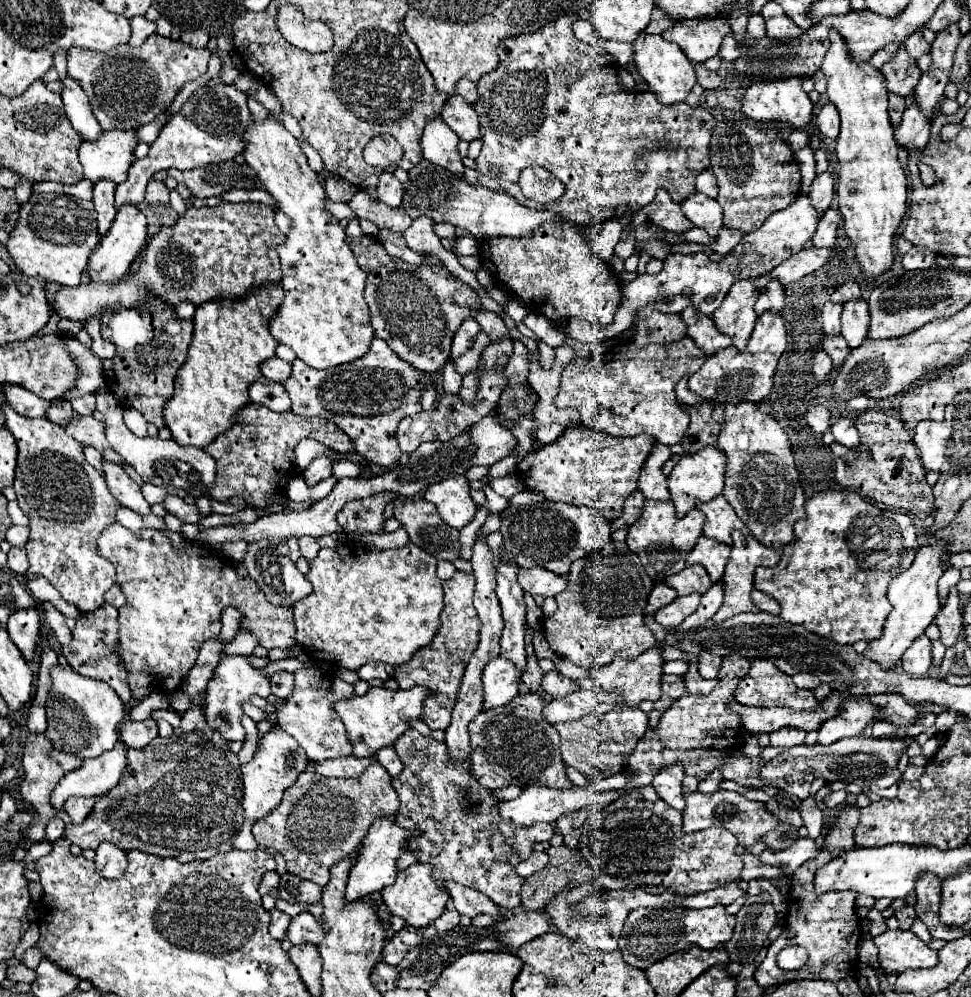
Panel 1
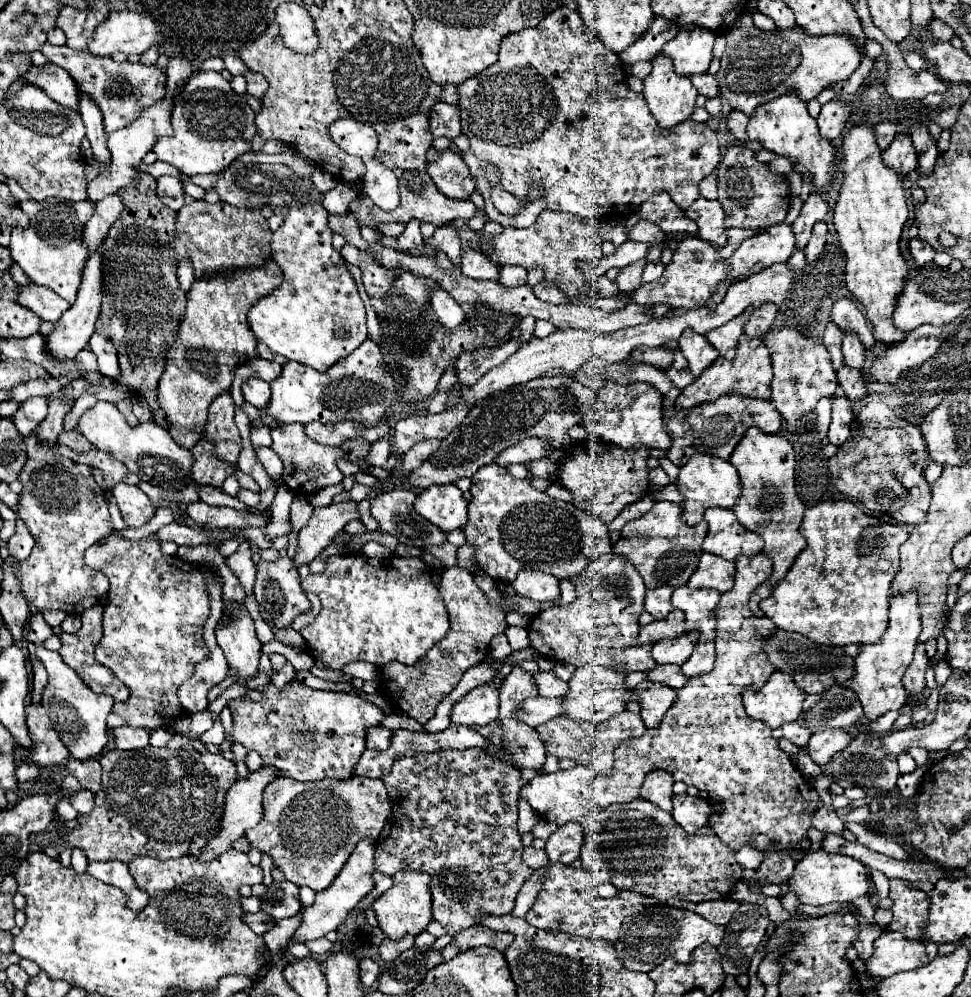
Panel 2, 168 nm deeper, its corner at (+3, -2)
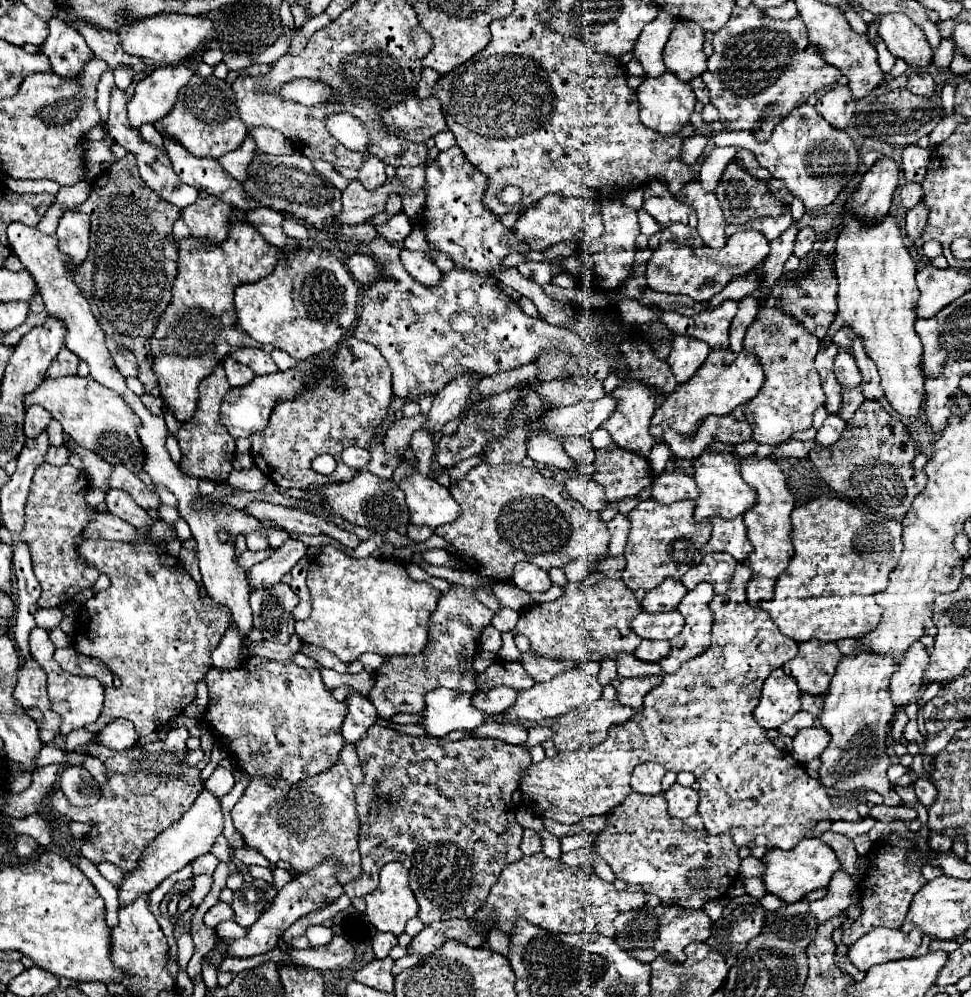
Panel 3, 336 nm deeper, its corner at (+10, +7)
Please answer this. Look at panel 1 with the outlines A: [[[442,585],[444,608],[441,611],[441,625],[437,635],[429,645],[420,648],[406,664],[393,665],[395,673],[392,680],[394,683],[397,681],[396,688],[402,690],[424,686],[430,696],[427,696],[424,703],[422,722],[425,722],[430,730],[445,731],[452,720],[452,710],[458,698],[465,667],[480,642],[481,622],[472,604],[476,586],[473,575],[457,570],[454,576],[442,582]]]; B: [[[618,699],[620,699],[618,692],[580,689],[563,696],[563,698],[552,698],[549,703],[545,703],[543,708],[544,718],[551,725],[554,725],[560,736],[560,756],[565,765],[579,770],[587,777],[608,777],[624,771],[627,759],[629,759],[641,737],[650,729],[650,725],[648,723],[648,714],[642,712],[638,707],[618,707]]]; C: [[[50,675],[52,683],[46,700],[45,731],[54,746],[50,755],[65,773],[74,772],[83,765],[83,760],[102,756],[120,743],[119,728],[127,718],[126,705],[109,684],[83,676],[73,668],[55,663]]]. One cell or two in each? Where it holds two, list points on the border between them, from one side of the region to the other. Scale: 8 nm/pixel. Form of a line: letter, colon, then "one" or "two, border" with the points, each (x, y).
A: one
B: two, border (616, 707), (613, 707), (602, 716), (587, 714), (579, 719), (564, 720), (553, 724)
C: two, border (54, 750), (57, 749), (74, 754), (83, 759)

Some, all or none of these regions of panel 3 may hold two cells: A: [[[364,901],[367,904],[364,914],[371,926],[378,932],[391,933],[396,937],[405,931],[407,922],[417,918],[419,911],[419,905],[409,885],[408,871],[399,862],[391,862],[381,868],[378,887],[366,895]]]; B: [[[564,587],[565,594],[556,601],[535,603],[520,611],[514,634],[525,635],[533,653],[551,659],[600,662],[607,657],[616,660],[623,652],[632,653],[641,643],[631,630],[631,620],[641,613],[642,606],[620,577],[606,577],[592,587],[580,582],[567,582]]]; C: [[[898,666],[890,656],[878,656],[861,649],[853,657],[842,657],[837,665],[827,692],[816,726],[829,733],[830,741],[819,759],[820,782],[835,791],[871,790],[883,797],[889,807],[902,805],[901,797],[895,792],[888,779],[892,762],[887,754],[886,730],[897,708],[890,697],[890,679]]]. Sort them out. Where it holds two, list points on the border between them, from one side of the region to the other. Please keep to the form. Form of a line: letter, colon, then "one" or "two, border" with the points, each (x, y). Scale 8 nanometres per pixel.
A: one
B: one
C: one

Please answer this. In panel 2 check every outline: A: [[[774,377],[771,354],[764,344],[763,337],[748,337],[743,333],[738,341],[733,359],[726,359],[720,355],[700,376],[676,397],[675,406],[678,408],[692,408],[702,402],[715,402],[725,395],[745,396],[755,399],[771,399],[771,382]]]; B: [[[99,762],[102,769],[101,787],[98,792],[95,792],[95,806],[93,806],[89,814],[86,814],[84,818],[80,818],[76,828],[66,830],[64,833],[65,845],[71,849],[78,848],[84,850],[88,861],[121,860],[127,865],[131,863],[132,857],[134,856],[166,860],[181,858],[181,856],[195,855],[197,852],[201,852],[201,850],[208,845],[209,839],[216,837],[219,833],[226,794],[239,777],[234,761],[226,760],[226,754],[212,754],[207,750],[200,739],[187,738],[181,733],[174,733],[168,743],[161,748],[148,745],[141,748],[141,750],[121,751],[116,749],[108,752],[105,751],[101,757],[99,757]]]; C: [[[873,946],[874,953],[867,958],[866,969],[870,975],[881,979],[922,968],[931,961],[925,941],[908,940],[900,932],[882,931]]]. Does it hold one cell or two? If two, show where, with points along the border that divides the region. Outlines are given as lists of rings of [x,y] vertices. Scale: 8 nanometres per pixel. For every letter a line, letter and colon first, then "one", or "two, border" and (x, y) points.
A: one
B: one
C: one

